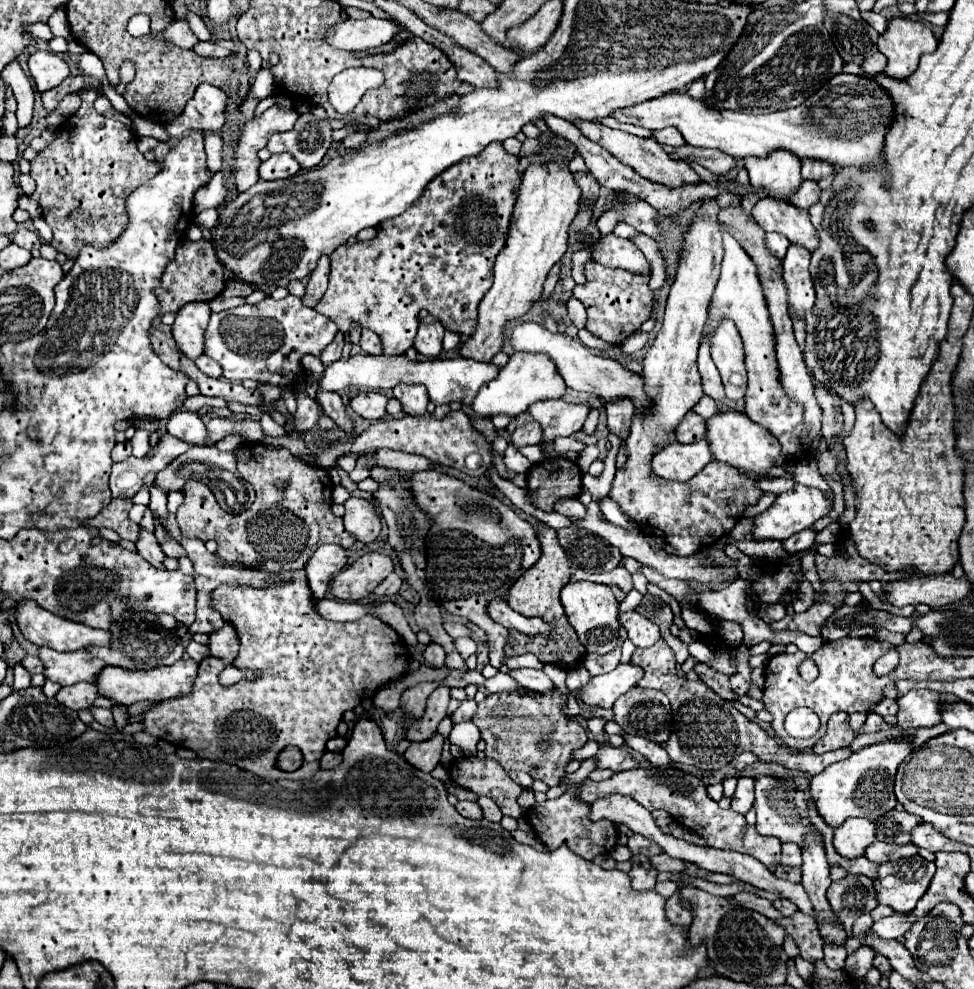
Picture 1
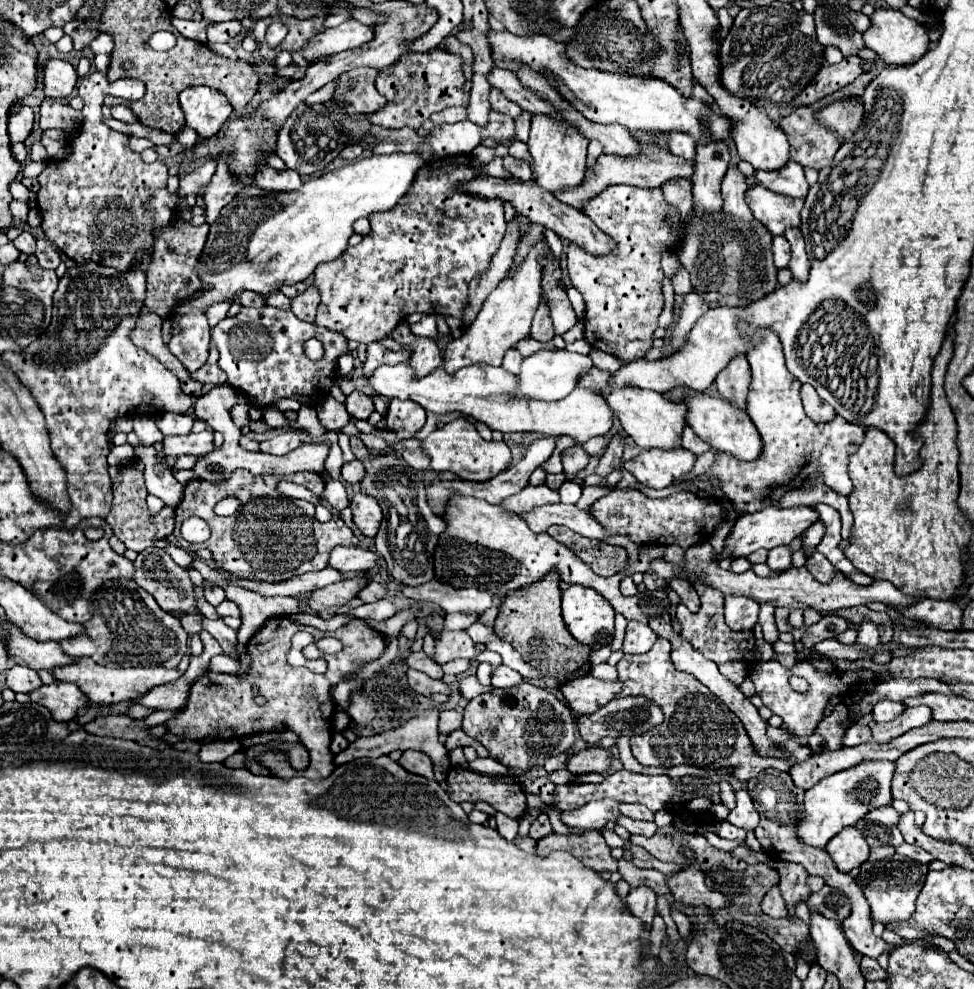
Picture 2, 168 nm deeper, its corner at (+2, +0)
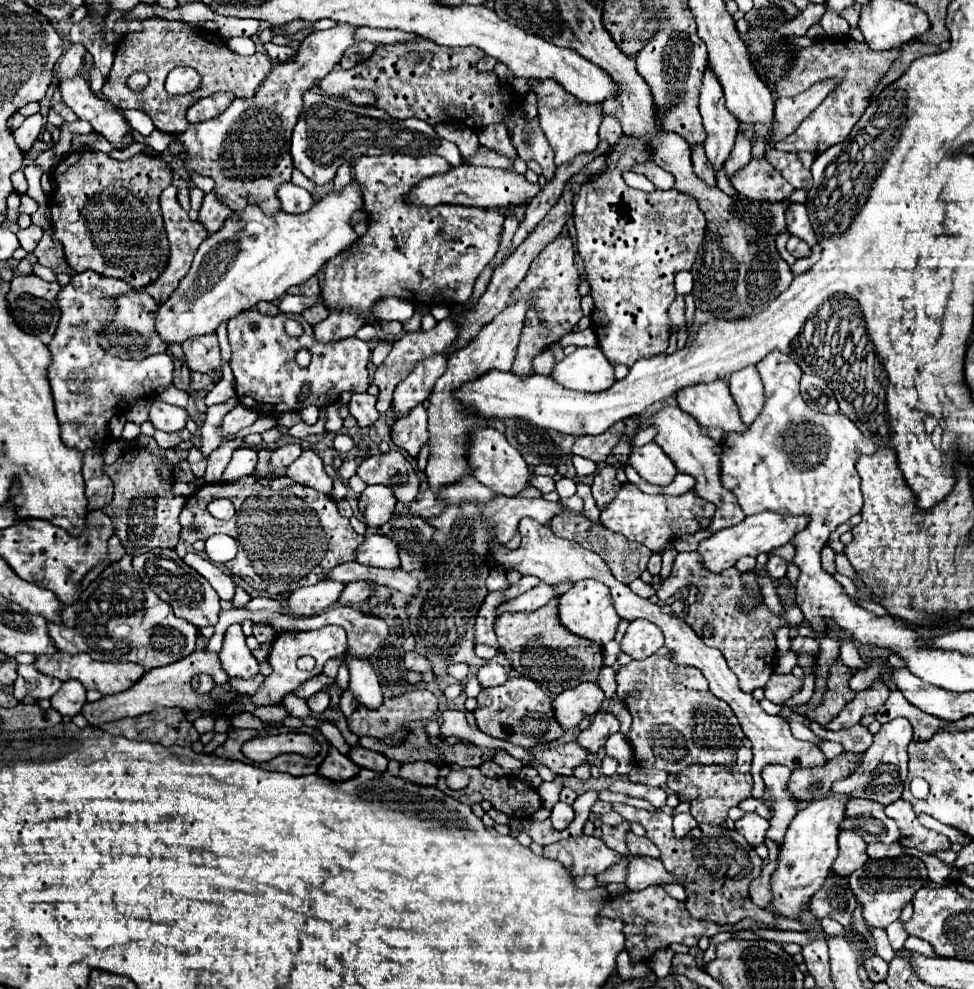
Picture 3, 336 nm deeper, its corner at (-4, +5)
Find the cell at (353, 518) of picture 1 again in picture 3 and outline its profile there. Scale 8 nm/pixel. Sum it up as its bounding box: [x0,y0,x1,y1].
[360,485,394,527]

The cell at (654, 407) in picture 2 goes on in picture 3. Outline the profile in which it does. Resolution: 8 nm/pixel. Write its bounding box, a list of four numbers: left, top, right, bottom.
[646,407,744,531]

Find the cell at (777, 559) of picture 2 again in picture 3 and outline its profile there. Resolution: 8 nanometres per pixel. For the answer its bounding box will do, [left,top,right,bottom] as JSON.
[766,555,788,579]

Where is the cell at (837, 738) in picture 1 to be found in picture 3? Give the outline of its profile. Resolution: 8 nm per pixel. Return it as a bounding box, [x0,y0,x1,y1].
[810,659,852,725]

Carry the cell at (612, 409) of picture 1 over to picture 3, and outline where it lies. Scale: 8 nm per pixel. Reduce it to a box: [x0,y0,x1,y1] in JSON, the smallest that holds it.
[592,465,620,507]

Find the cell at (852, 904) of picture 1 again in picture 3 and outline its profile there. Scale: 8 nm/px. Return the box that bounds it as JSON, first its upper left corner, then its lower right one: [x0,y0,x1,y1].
[810,875,856,927]

